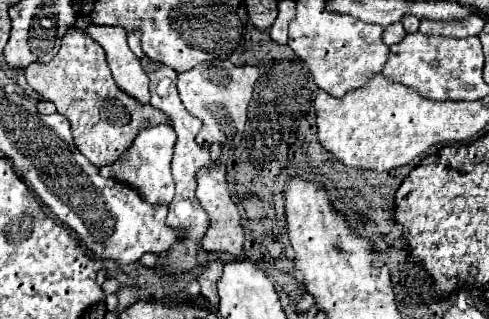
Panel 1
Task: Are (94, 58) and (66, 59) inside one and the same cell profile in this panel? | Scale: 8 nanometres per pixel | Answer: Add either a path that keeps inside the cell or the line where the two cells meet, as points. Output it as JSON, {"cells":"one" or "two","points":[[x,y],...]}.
{"cells":"one","points":[[81,56]]}

